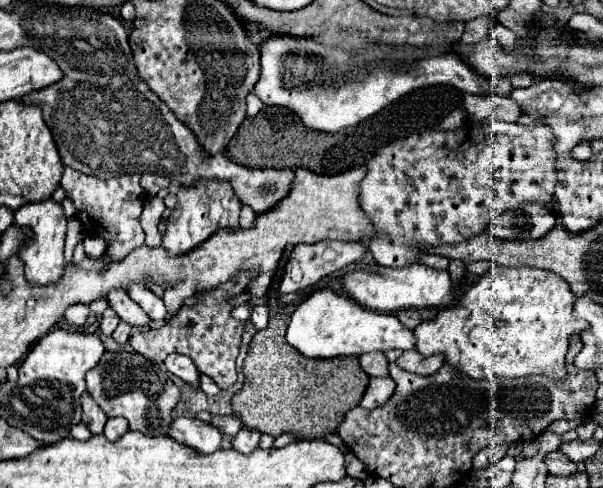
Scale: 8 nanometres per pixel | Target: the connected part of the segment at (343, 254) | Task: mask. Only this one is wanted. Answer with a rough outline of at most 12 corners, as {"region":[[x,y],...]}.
{"region":[[361,241],[293,247],[281,293],[309,287],[365,257]]}

